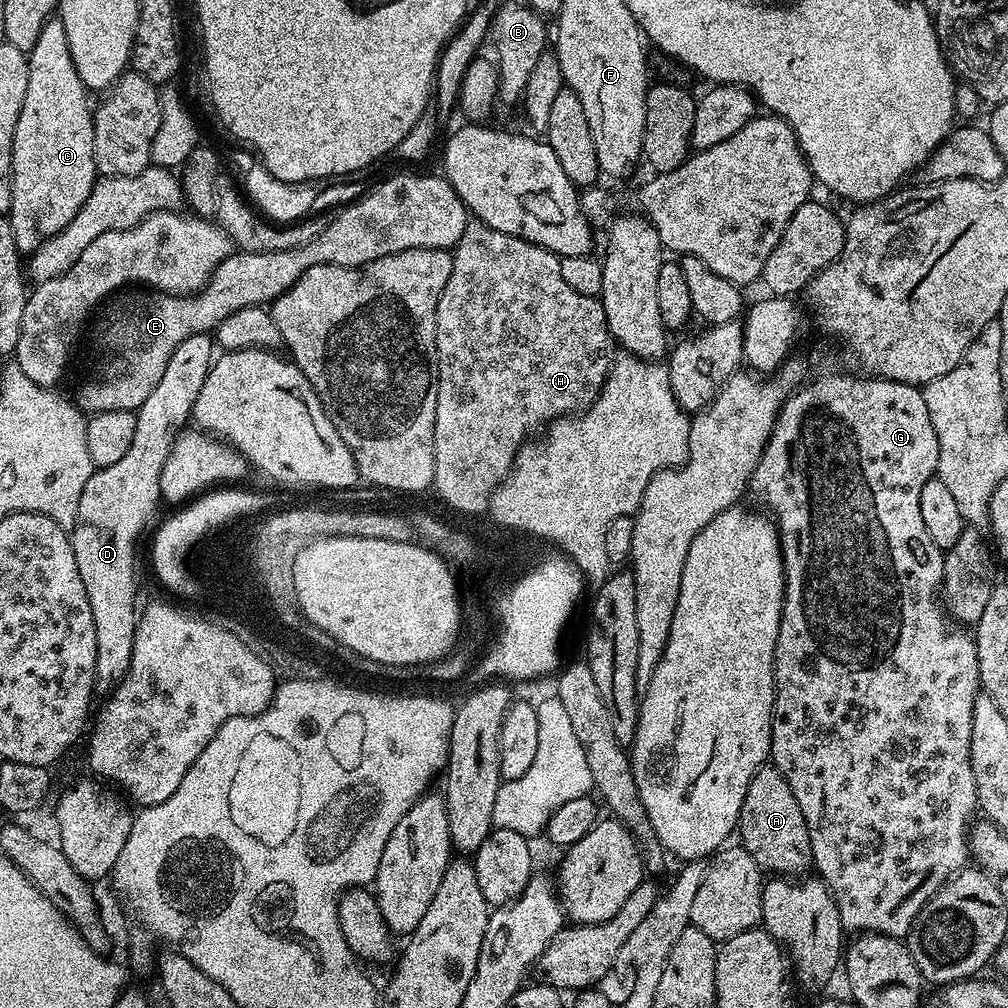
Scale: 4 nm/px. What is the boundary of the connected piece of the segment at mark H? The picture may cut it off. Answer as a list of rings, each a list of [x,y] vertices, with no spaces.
[[[469,222],[462,230],[462,238],[452,252],[452,273],[446,278],[446,286],[438,298],[436,311],[436,377],[438,378],[438,402],[436,403],[436,421],[434,422],[434,492],[448,503],[449,509],[460,513],[484,514],[489,511],[492,494],[501,482],[508,477],[516,462],[520,448],[533,434],[547,429],[561,416],[575,416],[585,412],[598,398],[602,386],[608,381],[608,369],[614,359],[614,341],[608,332],[608,323],[602,302],[594,296],[574,294],[570,285],[562,279],[560,257],[537,244],[523,240],[520,236],[502,234],[479,222]]]

